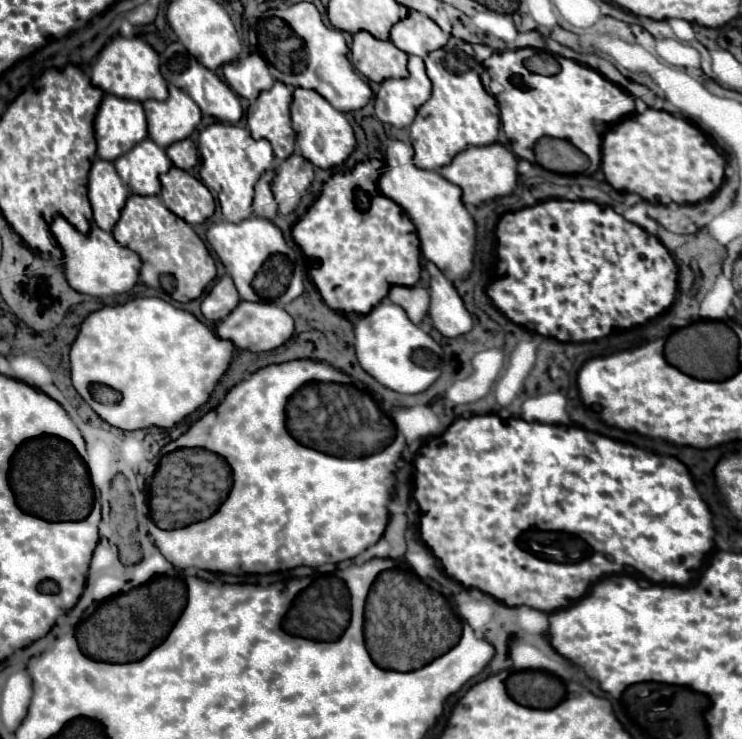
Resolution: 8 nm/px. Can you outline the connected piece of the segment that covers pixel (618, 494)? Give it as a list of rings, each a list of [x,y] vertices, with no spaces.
[[[497,414],[474,415],[468,419],[456,419],[442,435],[430,439],[418,453],[414,463],[414,489],[412,499],[418,503],[420,515],[420,537],[436,555],[446,577],[456,579],[464,587],[480,589],[494,599],[502,601],[508,607],[526,605],[532,609],[540,609],[544,613],[552,613],[554,609],[564,609],[578,601],[592,581],[598,581],[602,575],[616,573],[618,567],[634,567],[642,575],[646,575],[654,583],[664,585],[688,585],[702,573],[704,559],[712,553],[714,547],[714,527],[712,513],[708,505],[700,499],[700,493],[694,487],[694,481],[688,469],[674,457],[662,457],[654,453],[646,453],[628,443],[612,441],[598,433],[586,431],[582,427],[572,425],[540,425],[528,423],[514,417],[502,419]]]

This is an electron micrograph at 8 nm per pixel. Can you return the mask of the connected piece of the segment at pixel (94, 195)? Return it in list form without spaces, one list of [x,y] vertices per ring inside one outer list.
[[[94,159],[88,175],[88,199],[94,211],[94,223],[100,229],[112,231],[128,195],[130,191],[118,177],[114,165],[104,159]]]

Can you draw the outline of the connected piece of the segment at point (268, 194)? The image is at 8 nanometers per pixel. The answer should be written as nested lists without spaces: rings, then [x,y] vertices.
[[[268,171],[260,177],[260,181],[256,183],[256,189],[254,189],[254,201],[252,201],[252,209],[254,209],[254,215],[262,217],[262,219],[274,219],[276,213],[278,213],[278,207],[276,207],[276,201],[272,197],[272,191],[270,191],[270,181],[274,177],[274,171]]]

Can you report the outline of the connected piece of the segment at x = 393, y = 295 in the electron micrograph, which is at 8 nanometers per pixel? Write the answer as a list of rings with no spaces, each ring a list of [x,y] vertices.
[[[420,285],[414,287],[392,287],[388,293],[388,299],[396,305],[400,305],[412,323],[420,323],[422,317],[428,313],[428,291]]]

